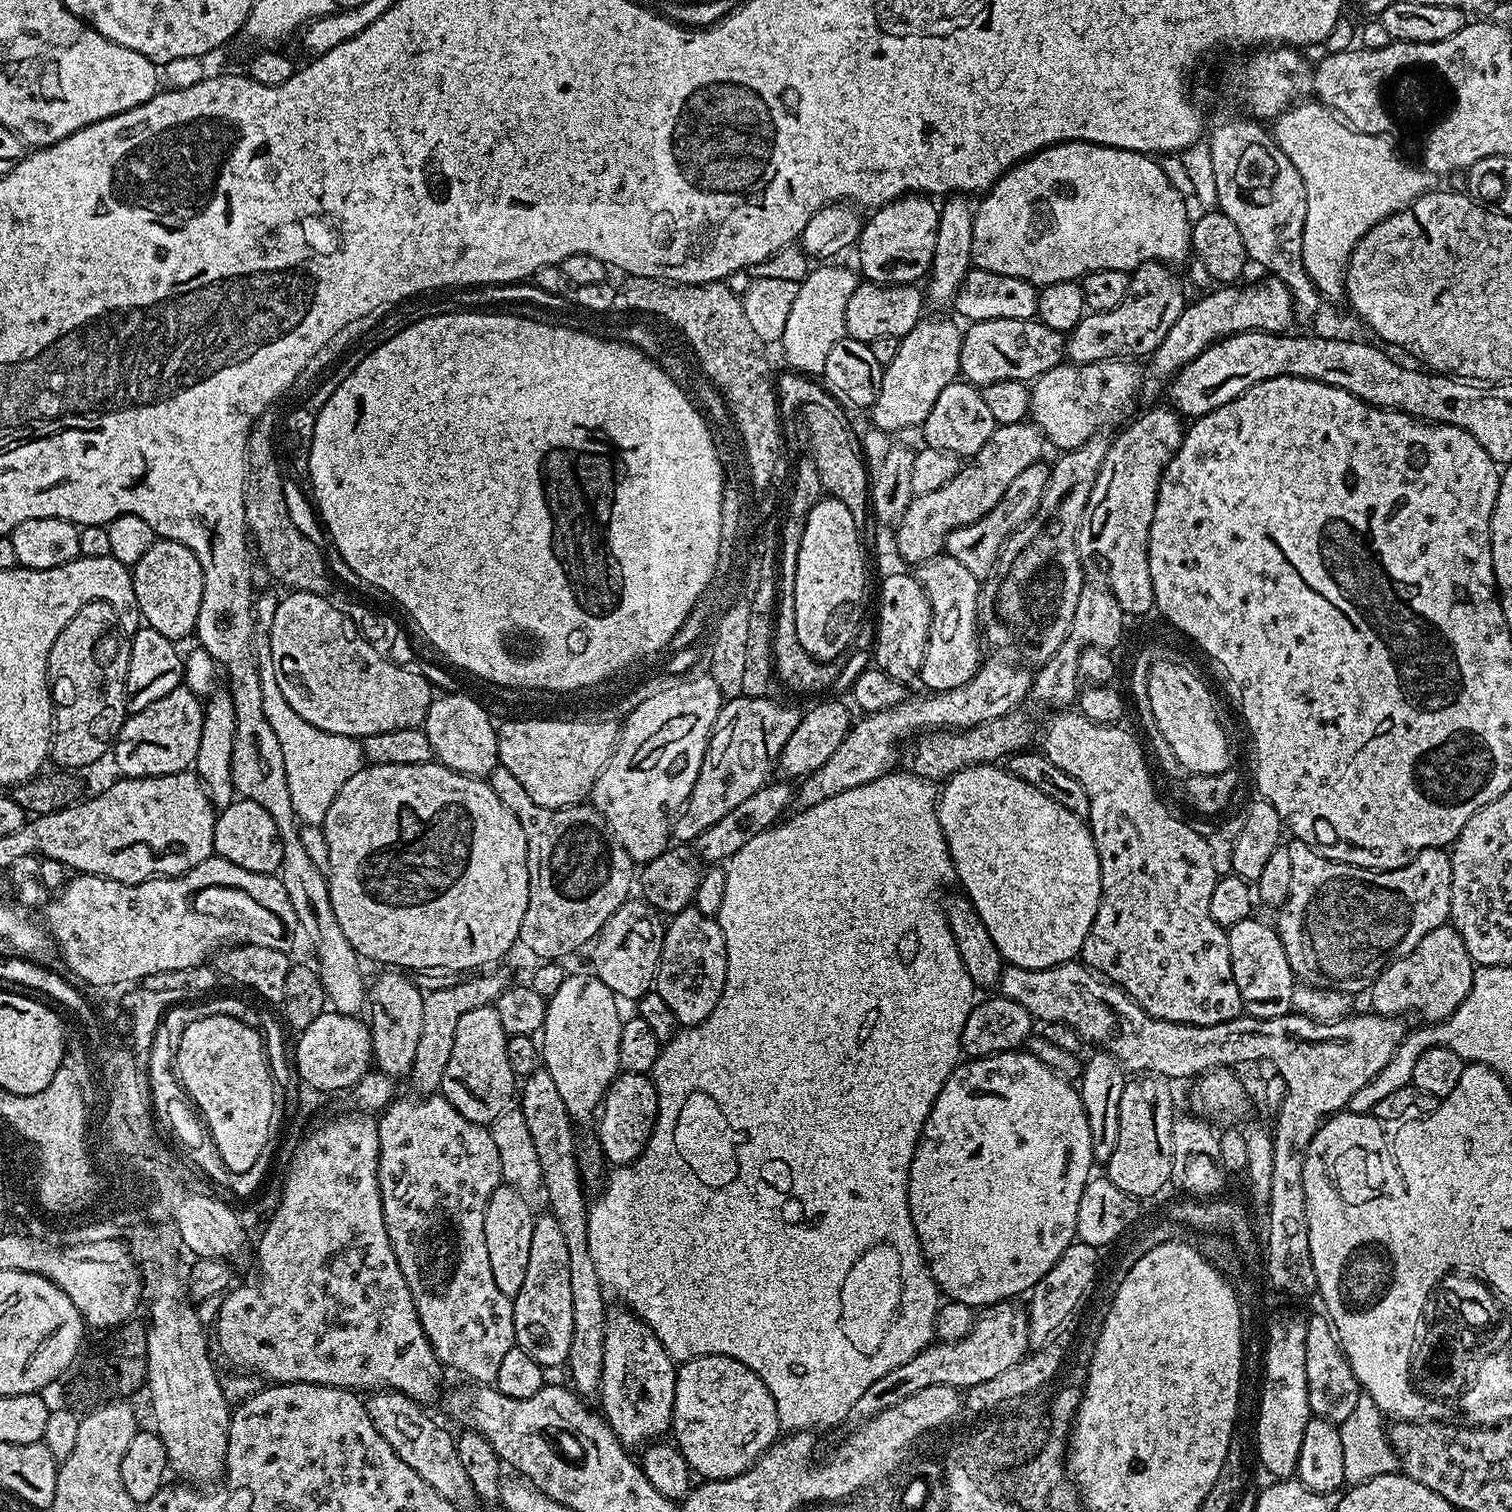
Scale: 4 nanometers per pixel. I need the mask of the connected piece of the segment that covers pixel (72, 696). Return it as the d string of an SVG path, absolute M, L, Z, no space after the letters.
M95 600L82 606L82 610L78 610L78 614L70 618L70 622L66 622L62 634L58 634L50 650L48 678L54 705L54 735L50 741L50 756L64 767L61 769L88 768L91 764L98 763L107 752L109 755L114 738L126 719L124 683L128 669L129 643L129 637L120 626L118 614L104 600Z

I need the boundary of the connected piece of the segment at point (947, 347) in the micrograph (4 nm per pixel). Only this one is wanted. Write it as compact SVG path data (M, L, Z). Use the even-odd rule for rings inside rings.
M921 318L910 334L900 337L898 358L883 365L882 386L870 415L871 423L886 433L896 434L903 428L919 429L934 402L938 402L938 394L960 376L960 351L964 337L961 325L952 320L928 319Z

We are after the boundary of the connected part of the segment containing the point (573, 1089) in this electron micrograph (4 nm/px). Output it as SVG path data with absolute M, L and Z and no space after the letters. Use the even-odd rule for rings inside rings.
M595 974L588 976L565 975L558 994L547 997L548 1009L542 1029L542 1066L554 1078L559 1097L566 1104L573 1121L588 1120L597 1115L598 1109L604 1103L606 1090L621 1071L618 1058L618 1038L620 1037L621 1005L618 998Z

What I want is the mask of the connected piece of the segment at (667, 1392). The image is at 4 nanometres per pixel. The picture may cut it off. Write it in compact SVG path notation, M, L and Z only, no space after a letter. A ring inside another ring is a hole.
M631 1310L614 1311L605 1322L599 1407L621 1444L629 1450L659 1441L672 1426L677 1365L662 1342Z

